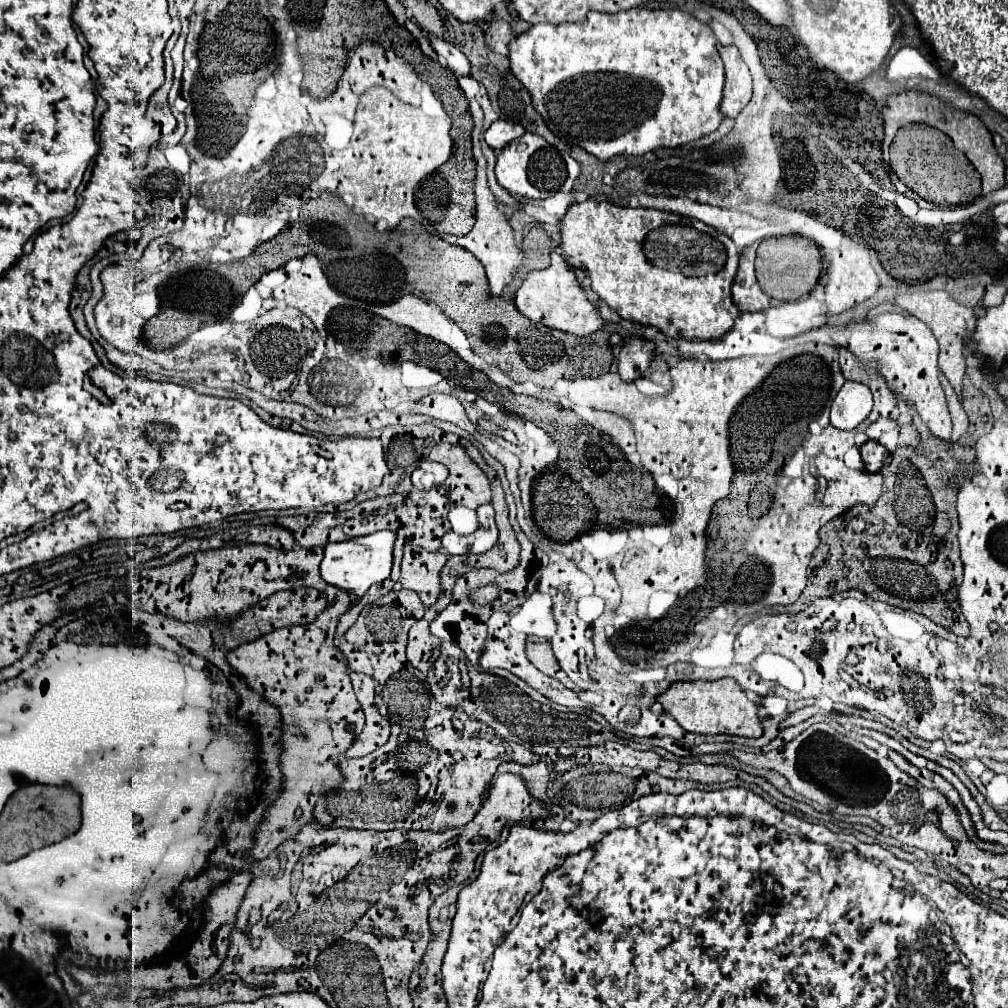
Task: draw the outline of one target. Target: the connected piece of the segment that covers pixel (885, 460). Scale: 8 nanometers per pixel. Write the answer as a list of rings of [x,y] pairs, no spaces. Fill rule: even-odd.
[[[867,440],[863,446],[861,446],[861,458],[865,462],[865,470],[867,472],[879,472],[881,466],[889,464],[891,460],[891,454],[885,446],[881,446],[879,442],[873,442],[873,440]]]

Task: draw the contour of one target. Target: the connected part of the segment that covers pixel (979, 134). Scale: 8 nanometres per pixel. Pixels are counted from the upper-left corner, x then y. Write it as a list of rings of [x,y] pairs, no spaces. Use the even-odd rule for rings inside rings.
[[[913,90],[889,96],[889,100],[887,100],[885,108],[881,110],[881,114],[883,114],[883,122],[885,122],[885,136],[882,142],[882,154],[885,161],[889,159],[891,140],[895,138],[897,130],[903,128],[905,124],[923,124],[928,116],[928,125],[947,134],[953,140],[953,144],[961,152],[965,152],[965,156],[971,160],[971,164],[977,168],[977,172],[981,172],[983,194],[991,194],[991,192],[1001,190],[1005,186],[1005,162],[1001,160],[1001,156],[997,154],[997,150],[993,146],[993,136],[989,134],[989,130],[985,128],[985,124],[977,116],[957,112],[937,97],[915,94]]]

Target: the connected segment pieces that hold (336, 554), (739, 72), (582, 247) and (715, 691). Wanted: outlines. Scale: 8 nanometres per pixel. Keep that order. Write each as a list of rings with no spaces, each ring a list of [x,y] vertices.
[[[381,530],[381,532],[357,536],[343,542],[329,542],[325,546],[325,558],[321,562],[321,578],[327,584],[339,586],[341,590],[353,592],[357,594],[357,598],[361,598],[369,590],[369,586],[389,578],[395,540],[397,540],[397,534],[393,530]]]
[[[735,46],[719,48],[725,62],[725,88],[720,111],[724,116],[736,118],[751,100],[751,74]]]
[[[585,200],[585,202],[577,202],[573,206],[569,206],[567,214],[561,220],[561,242],[559,242],[559,252],[565,258],[565,262],[569,266],[575,268],[583,268],[591,280],[591,290],[599,294],[601,300],[607,302],[607,306],[611,310],[615,310],[621,318],[625,320],[633,320],[639,324],[649,324],[649,326],[657,326],[663,334],[667,336],[683,336],[689,334],[689,338],[701,338],[701,340],[711,340],[711,338],[719,338],[723,336],[727,330],[733,328],[735,318],[739,316],[737,306],[733,304],[731,298],[731,284],[737,272],[737,262],[739,262],[739,254],[735,252],[735,248],[727,244],[727,262],[725,266],[717,272],[717,274],[709,274],[709,276],[701,276],[701,278],[685,278],[685,276],[677,276],[673,272],[655,268],[653,264],[649,264],[641,252],[641,244],[643,244],[643,236],[661,226],[663,222],[685,222],[689,226],[695,226],[697,230],[709,232],[713,238],[723,240],[725,244],[729,240],[723,238],[723,234],[707,228],[705,224],[701,224],[699,220],[687,218],[687,216],[673,216],[667,212],[659,212],[653,208],[627,208],[627,206],[619,206],[615,202],[609,200]]]
[[[731,678],[721,680],[693,680],[693,682],[673,682],[661,696],[657,696],[663,710],[671,714],[683,730],[691,734],[737,734],[747,738],[759,738],[763,734],[757,704],[745,696],[745,692]]]

